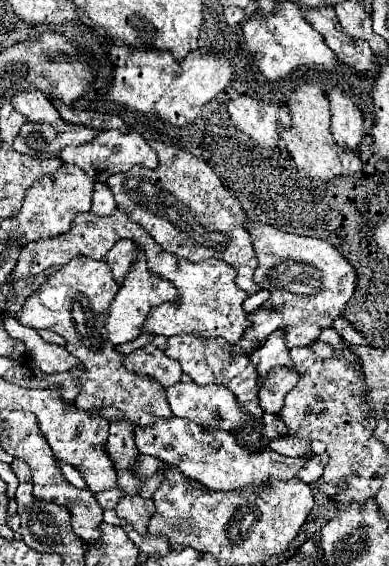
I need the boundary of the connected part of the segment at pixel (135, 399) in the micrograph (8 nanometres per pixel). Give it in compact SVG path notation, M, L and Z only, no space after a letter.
M76 257L60 269L52 271L52 275L40 285L40 291L32 293L22 307L22 325L34 329L50 329L66 339L68 351L80 361L80 367L74 367L70 373L80 379L80 393L74 399L76 407L118 407L124 417L110 423L110 437L106 441L106 451L114 461L114 469L118 473L118 487L96 493L96 501L102 509L112 509L120 497L136 495L140 491L140 481L130 471L130 461L138 455L134 443L136 426L148 427L154 419L170 419L172 409L164 395L164 387L150 375L138 375L136 371L128 371L124 367L124 355L110 343L108 331L104 327L110 311L110 303L120 289L114 279L108 263Z

